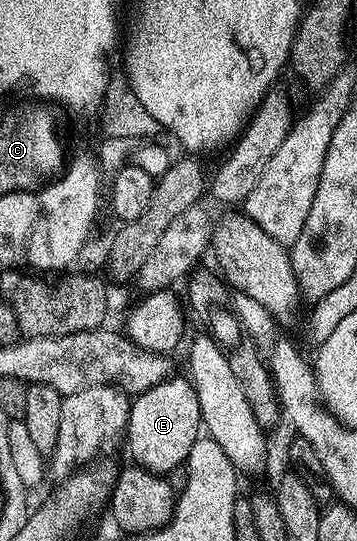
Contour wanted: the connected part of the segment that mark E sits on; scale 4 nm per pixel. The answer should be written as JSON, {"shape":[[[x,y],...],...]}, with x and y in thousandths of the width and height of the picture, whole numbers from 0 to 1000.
{"shape":[[[473,699],[437,710],[431,715],[384,730],[364,747],[364,782],[353,793],[359,806],[359,828],[389,863],[406,865],[415,872],[468,876],[490,865],[507,863],[524,852],[543,817],[563,811],[566,778],[560,773],[560,745],[549,726],[546,708],[535,701],[490,702]]]}

